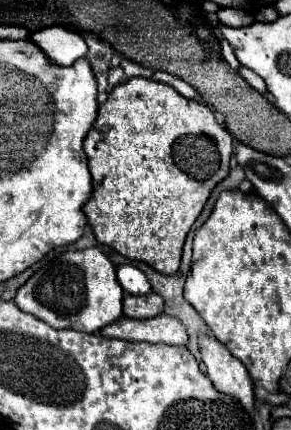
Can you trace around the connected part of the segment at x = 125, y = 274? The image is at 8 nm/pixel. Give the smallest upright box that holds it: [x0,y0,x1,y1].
[117,265,151,295]

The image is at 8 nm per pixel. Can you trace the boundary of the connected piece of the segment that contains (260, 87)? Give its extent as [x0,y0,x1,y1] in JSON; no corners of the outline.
[239,67,267,95]

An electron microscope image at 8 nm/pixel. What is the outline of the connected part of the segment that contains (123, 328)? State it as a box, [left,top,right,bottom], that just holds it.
[99,313,187,345]

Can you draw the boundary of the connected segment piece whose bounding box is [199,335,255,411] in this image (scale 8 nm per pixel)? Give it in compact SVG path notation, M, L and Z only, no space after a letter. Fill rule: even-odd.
M199 335L201 359L207 365L207 377L213 385L243 403L247 411L253 411L253 383L245 365L229 353L229 349L213 335Z

